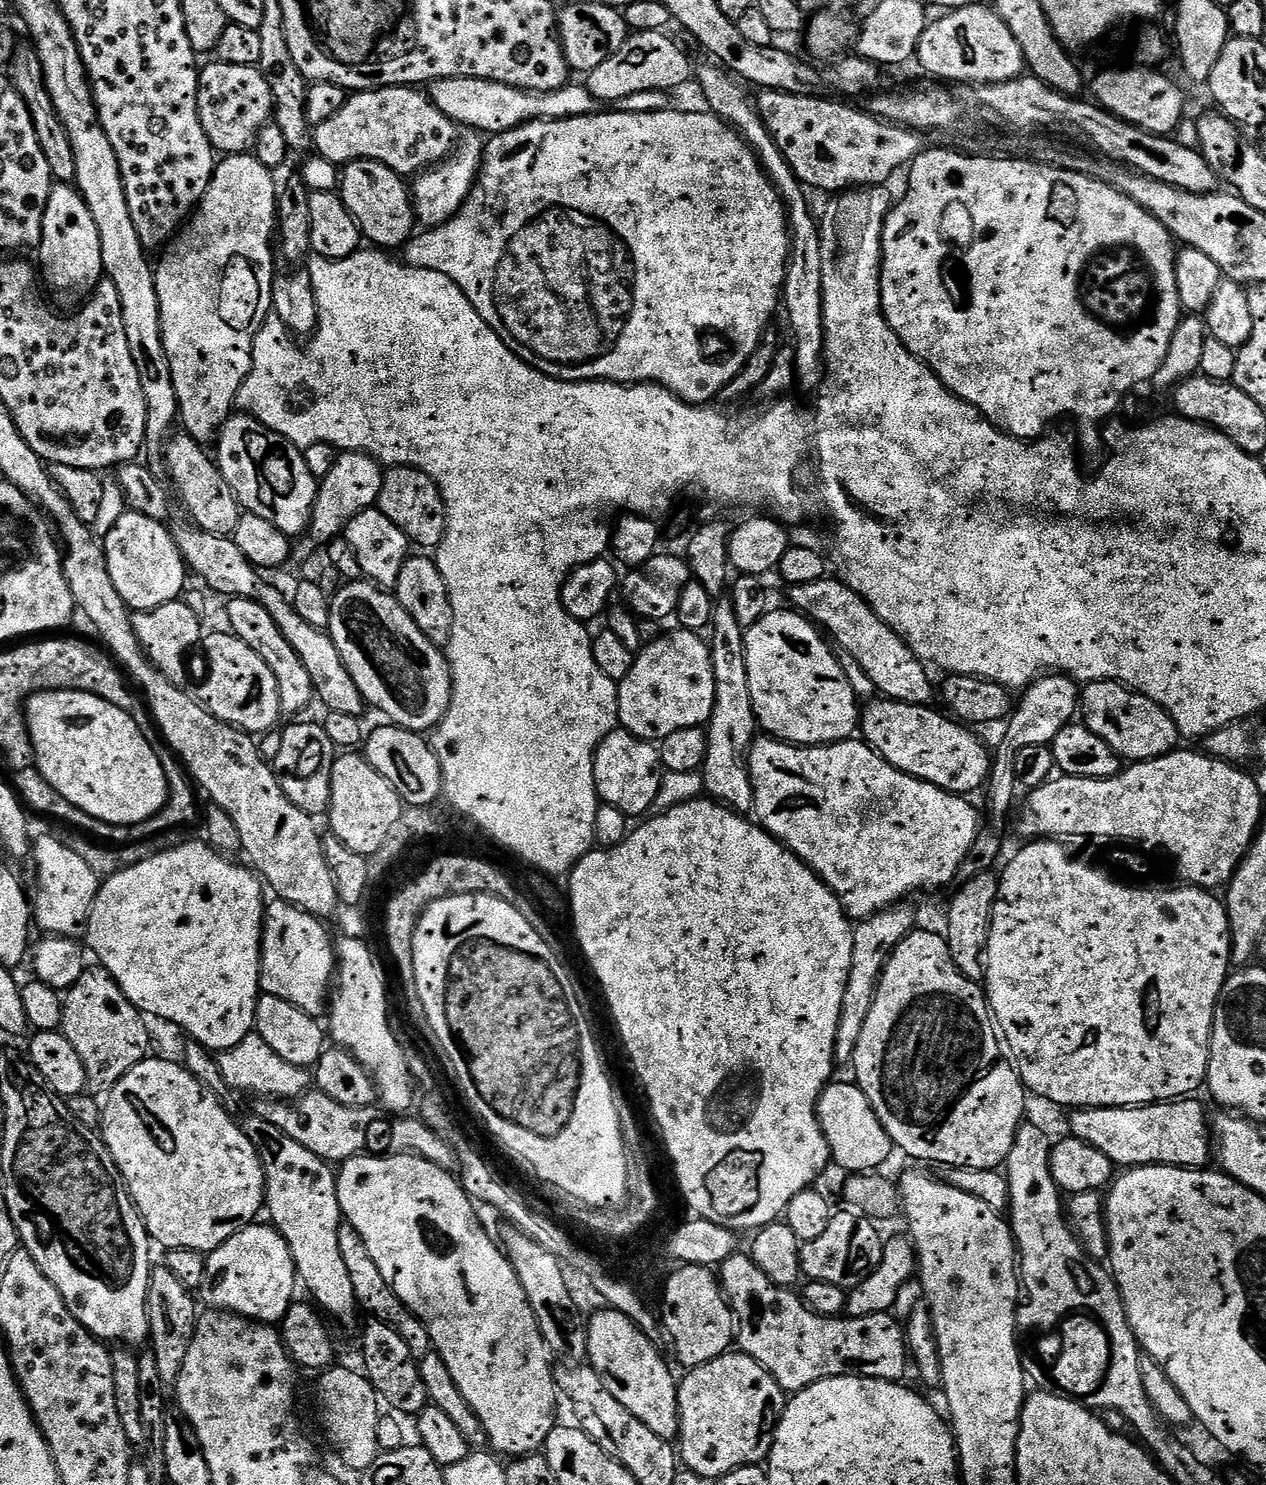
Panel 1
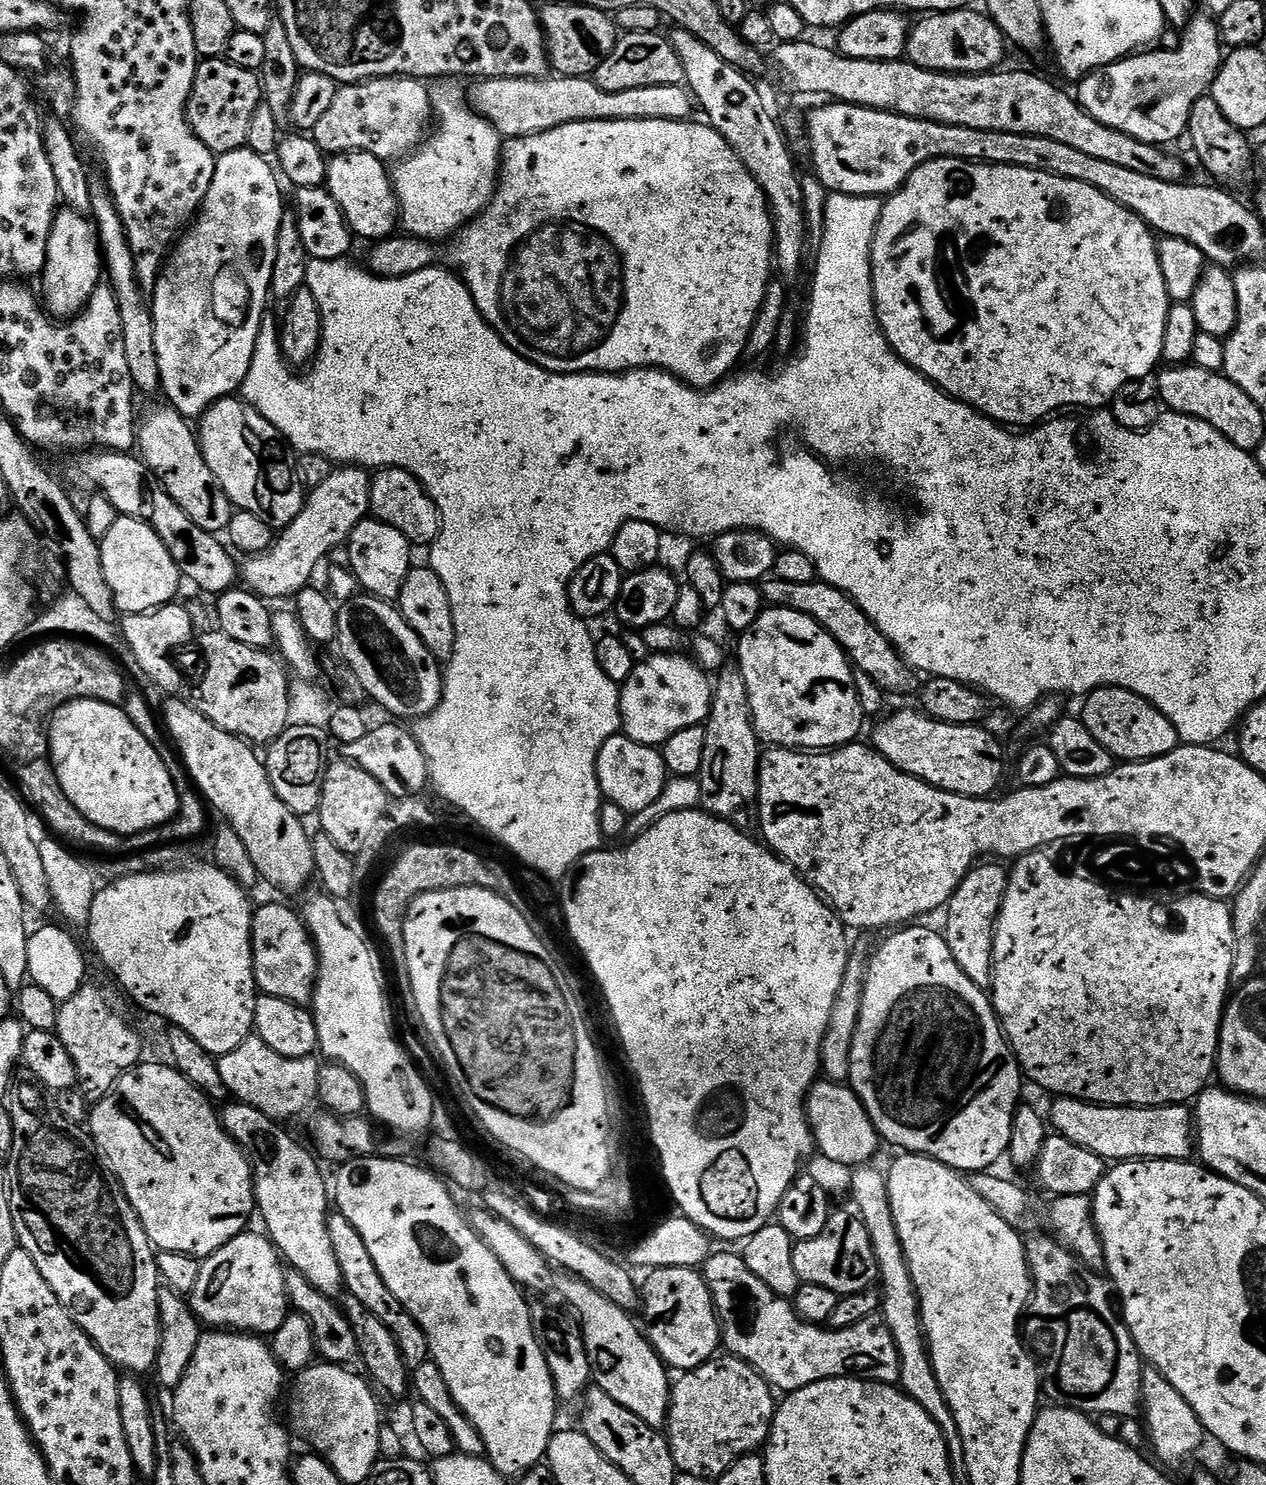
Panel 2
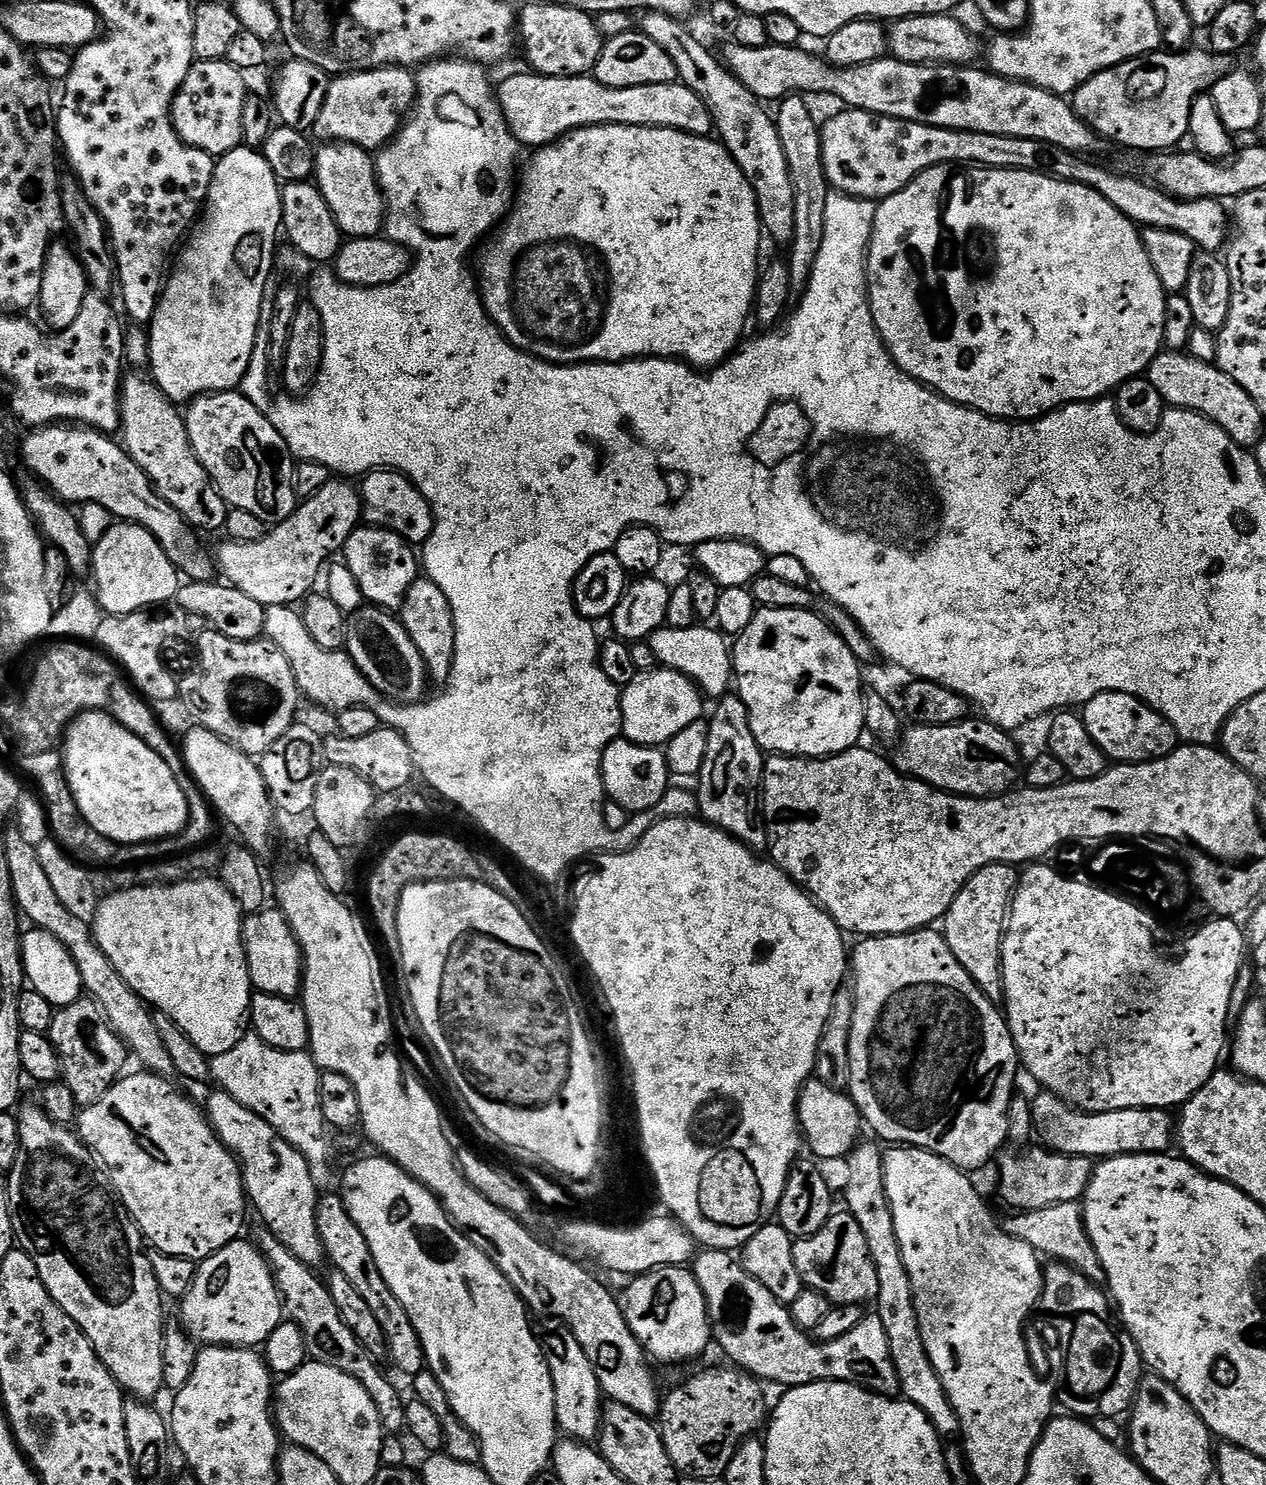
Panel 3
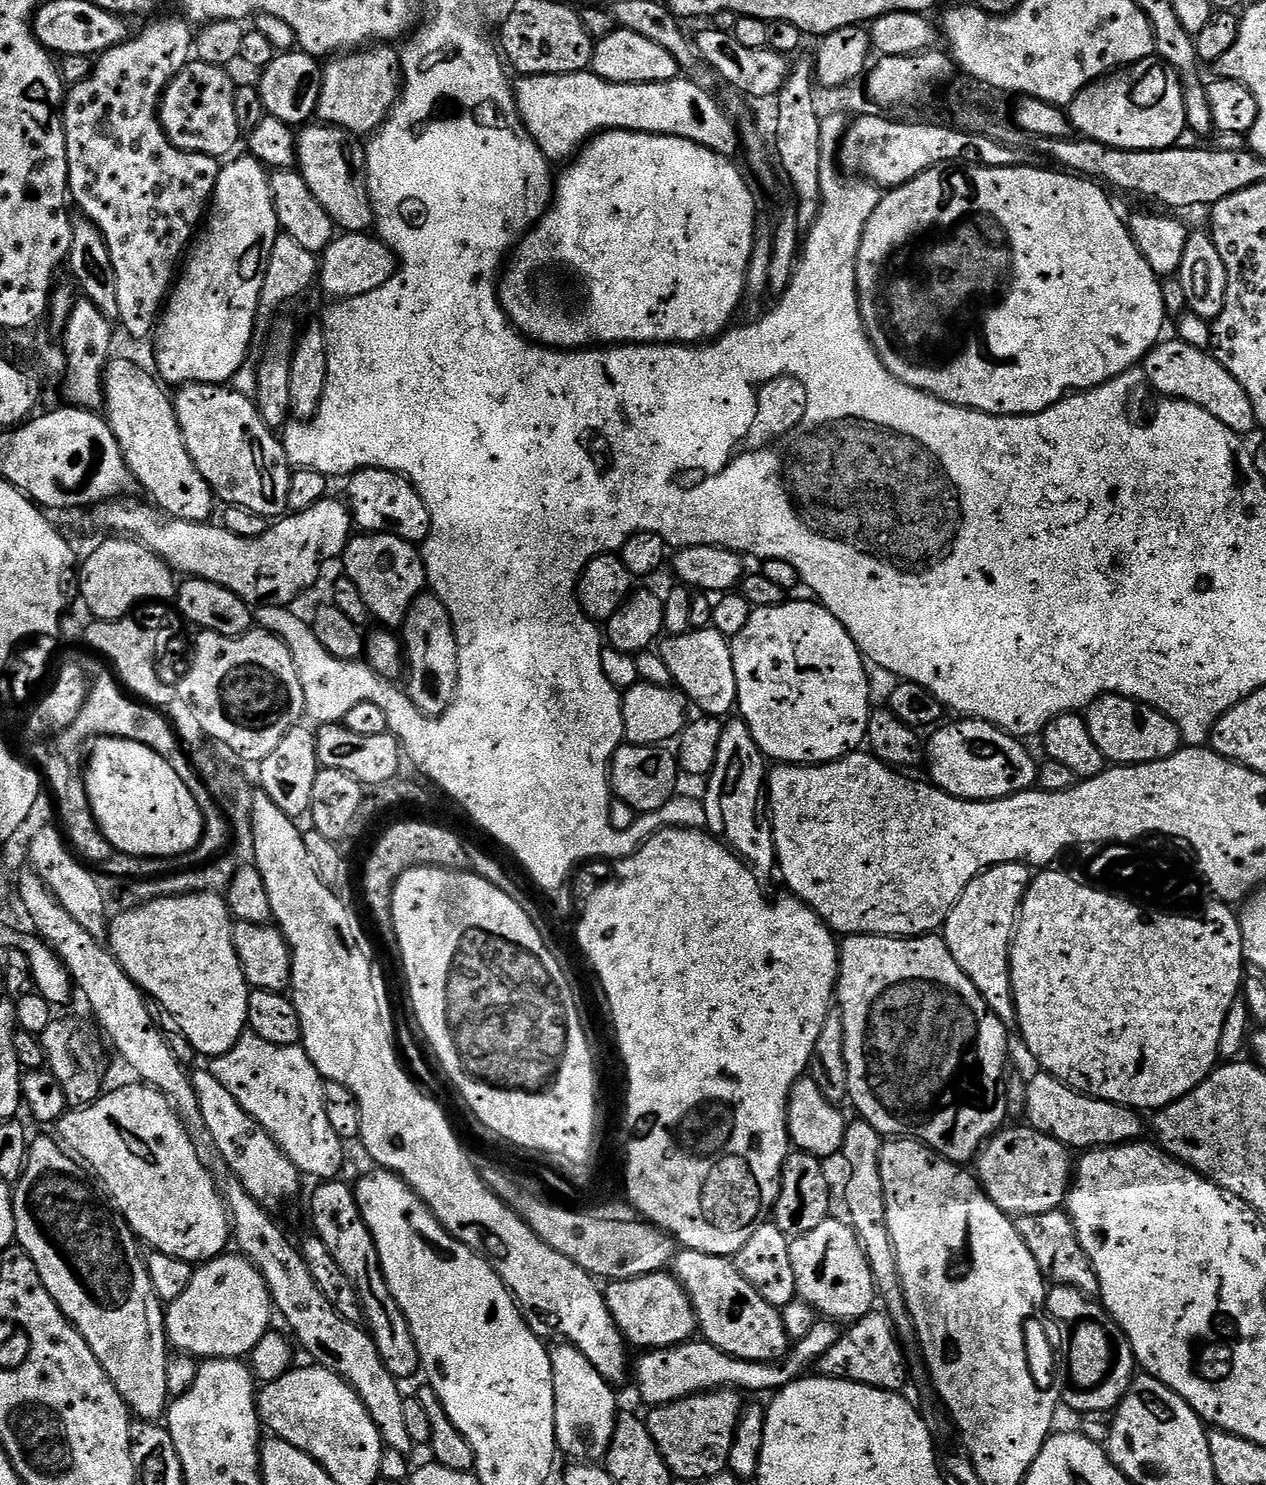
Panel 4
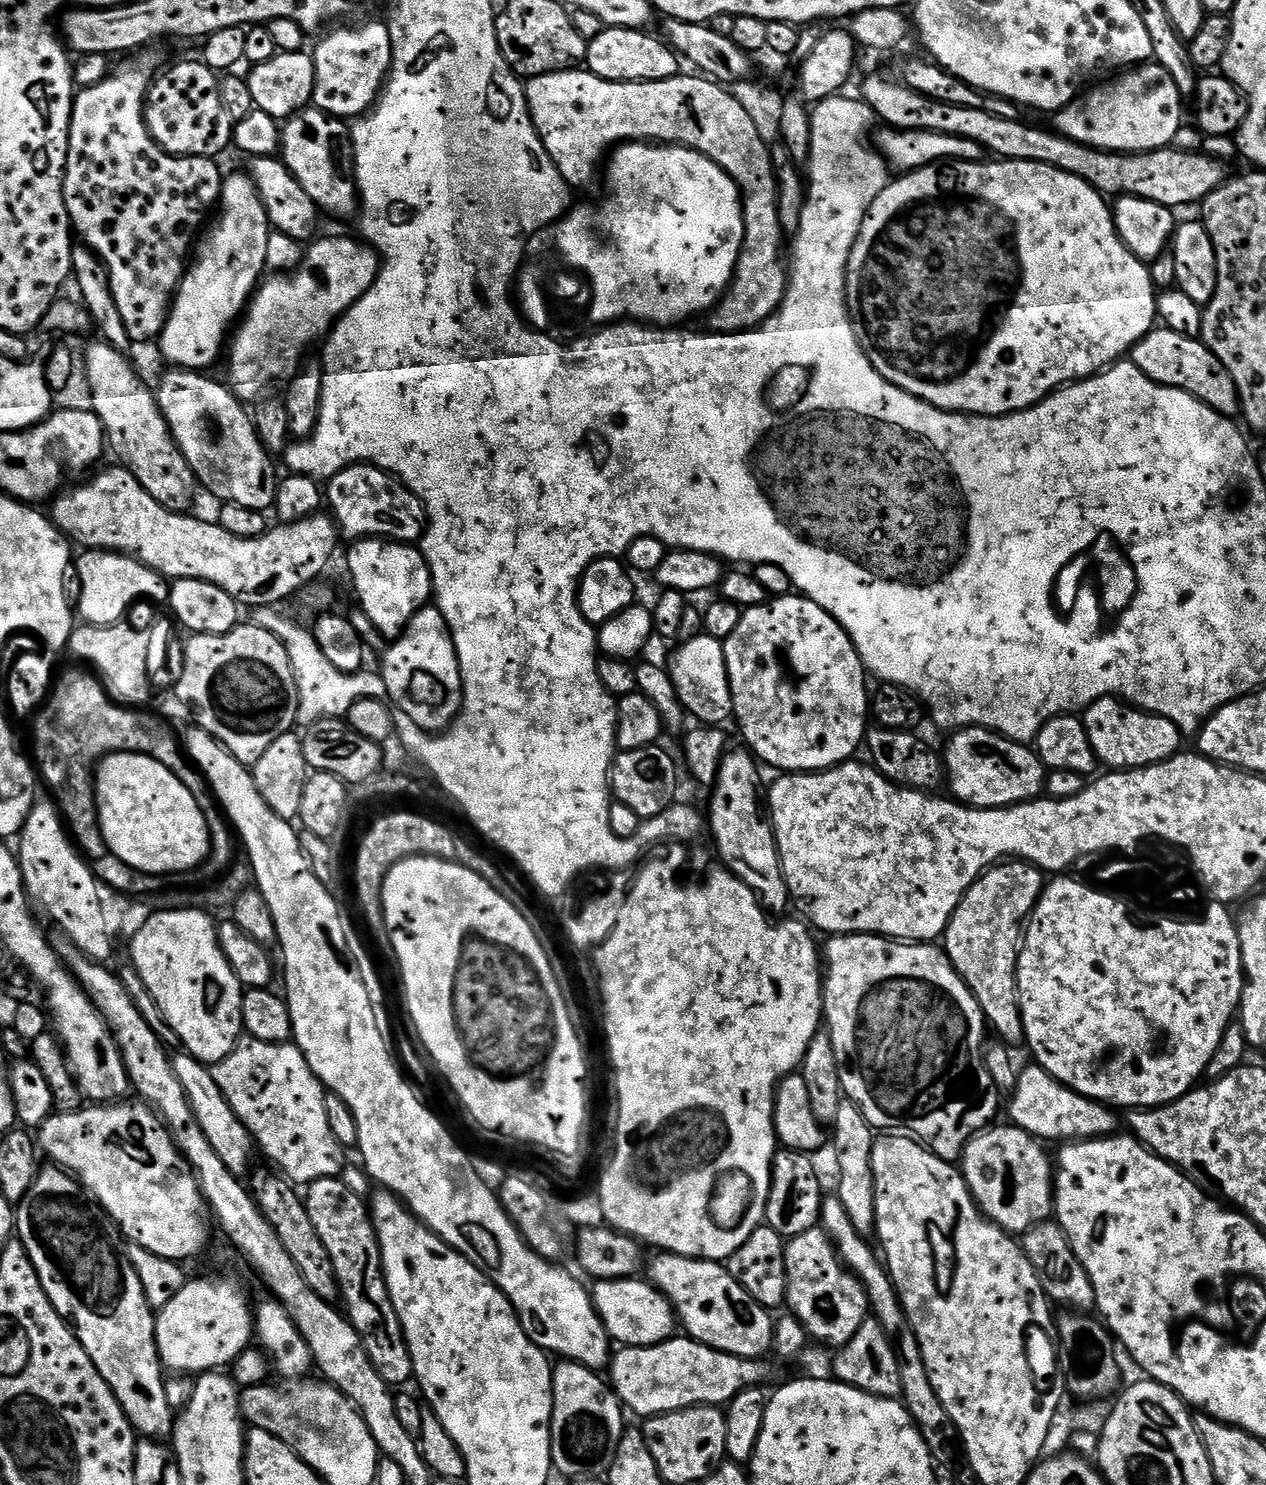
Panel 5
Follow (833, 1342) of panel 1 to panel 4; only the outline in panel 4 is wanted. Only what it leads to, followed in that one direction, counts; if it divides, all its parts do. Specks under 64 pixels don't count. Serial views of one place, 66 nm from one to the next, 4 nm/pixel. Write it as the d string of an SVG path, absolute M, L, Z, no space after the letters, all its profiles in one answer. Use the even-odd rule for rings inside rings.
M680 1250L672 1257L670 1272L684 1288L696 1312L699 1335L707 1343L731 1356L763 1364L787 1355L790 1341L780 1309L770 1306L770 1302L766 1302L766 1298L738 1274L729 1257ZM873 1310L849 1328L852 1329L841 1335L838 1346L826 1350L824 1357L818 1361L819 1375L832 1380L869 1384L872 1388L885 1388L888 1392L900 1392L908 1380L908 1372L904 1369L904 1352L900 1349L902 1344L892 1321L883 1311Z

